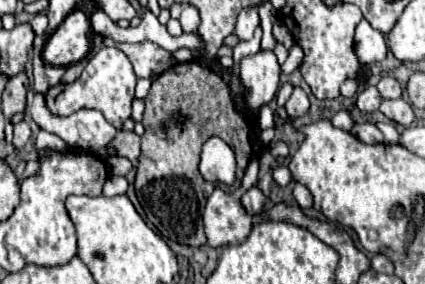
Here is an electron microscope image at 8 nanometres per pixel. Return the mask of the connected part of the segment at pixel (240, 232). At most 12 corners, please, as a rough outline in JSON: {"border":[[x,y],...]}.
{"border":[[250,160],[242,186],[212,192],[204,232],[212,248],[240,244],[260,216],[248,216],[242,194],[256,184]]}

